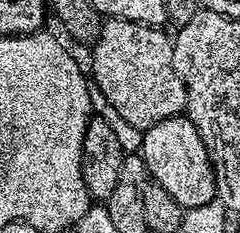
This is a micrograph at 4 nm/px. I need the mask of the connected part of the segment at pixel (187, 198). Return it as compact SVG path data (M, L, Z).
M180 115L161 119L153 127L143 133L141 152L150 180L156 181L183 210L205 207L210 201L216 200L215 172L211 166L211 157L207 154L207 144L197 135L197 127L190 117Z

